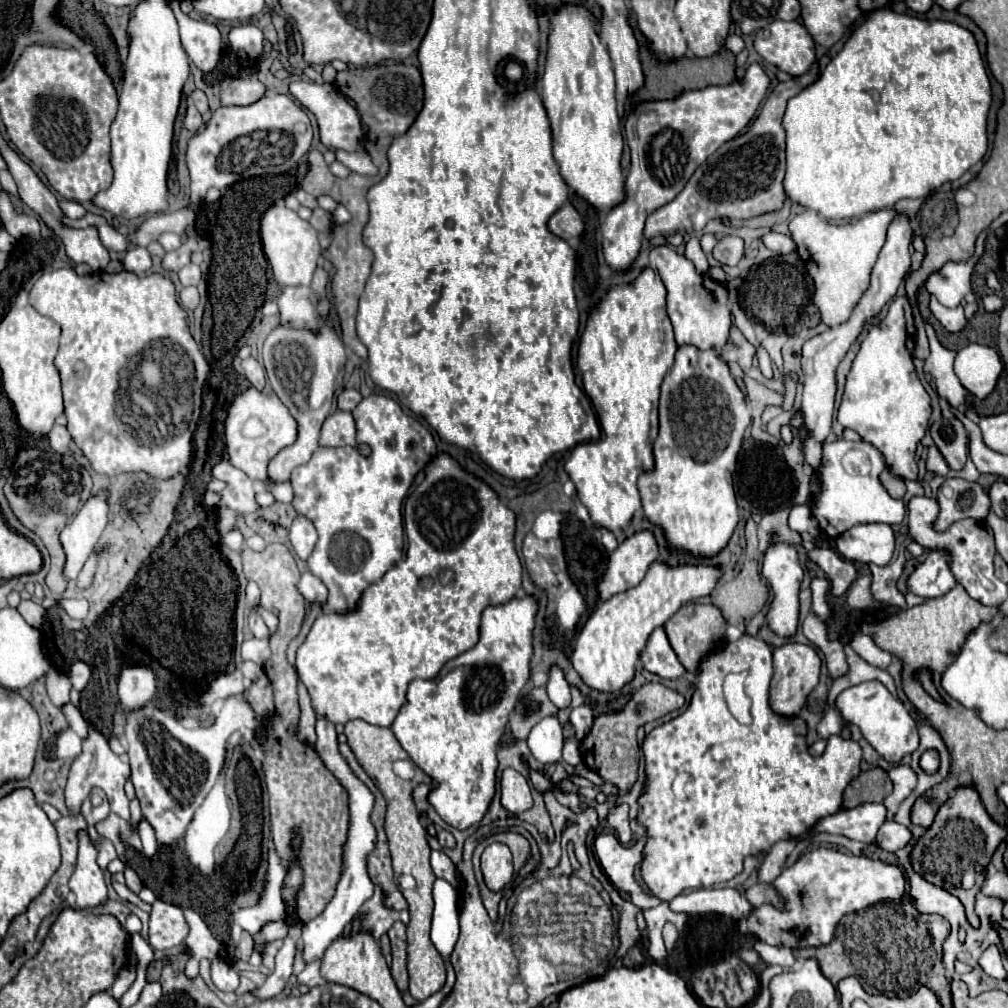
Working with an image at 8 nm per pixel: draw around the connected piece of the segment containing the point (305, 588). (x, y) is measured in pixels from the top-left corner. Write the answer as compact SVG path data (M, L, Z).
M309 570L301 576L297 588L305 596L307 602L323 602L323 600L327 600L327 586L323 586L323 582L319 578L315 578L315 574L311 574Z

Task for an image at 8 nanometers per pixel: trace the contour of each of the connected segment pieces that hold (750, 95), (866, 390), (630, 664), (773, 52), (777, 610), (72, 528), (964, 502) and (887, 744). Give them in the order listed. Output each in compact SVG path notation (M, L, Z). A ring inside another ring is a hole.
M751 64L745 78L729 86L707 86L699 92L683 92L675 100L645 102L627 116L625 136L631 148L631 168L625 178L625 198L609 210L601 224L603 254L613 270L629 268L641 248L645 218L671 202L691 174L751 122L769 86L771 80L763 68Z
M893 298L887 318L879 326L869 328L847 374L837 420L841 426L857 430L865 442L873 444L885 456L895 476L915 480L915 450L929 426L931 398L913 366L913 334L907 330L905 310L909 310L909 302Z
M655 560L639 586L633 586L623 594L615 594L607 602L599 604L581 628L571 660L583 682L601 692L617 692L623 684L631 682L639 652L647 644L651 632L663 626L681 608L681 604L711 594L721 576L723 566L669 564L665 560Z
M775 20L767 28L761 28L755 34L753 46L763 56L763 60L767 60L769 64L773 64L779 70L783 70L787 74L793 74L793 76L805 74L809 70L809 66L813 64L813 60L815 60L815 44L811 40L809 32L805 30L805 26L801 22L795 22L795 20L793 22Z
M775 542L763 558L763 576L767 578L767 582L771 584L775 598L771 604L771 610L767 614L767 624L779 634L779 636L791 636L797 628L797 616L799 616L799 586L803 580L803 568L799 566L799 556L795 546L787 544L787 542Z
M99 494L99 496L91 496L83 504L75 520L61 530L59 542L65 552L63 574L67 580L77 578L87 556L93 552L97 540L101 538L107 522L109 522L107 494Z
M947 478L937 492L939 516L933 522L933 530L945 532L953 522L963 518L983 520L991 502L987 492L977 482L963 478Z
M861 682L857 686L845 688L837 696L835 708L845 722L859 726L863 738L877 750L879 756L883 756L891 764L899 764L903 756L913 754L919 748L917 724L911 718L907 706L897 700L881 682Z

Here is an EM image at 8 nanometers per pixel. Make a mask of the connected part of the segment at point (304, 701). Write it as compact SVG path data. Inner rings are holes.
M299 682L299 706L301 706L301 720L299 720L299 728L297 728L297 734L299 734L299 740L305 742L305 744L313 744L315 742L315 722L317 722L317 716L311 708L311 700L309 700L309 694L307 690L303 688L303 684Z

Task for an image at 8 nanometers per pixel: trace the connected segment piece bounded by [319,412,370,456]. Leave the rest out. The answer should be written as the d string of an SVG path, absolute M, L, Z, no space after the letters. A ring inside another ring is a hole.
M335 412L327 416L327 420L323 422L321 436L319 436L319 444L331 446L331 448L349 445L364 456L370 454L370 449L358 449L359 445L355 439L355 422L353 422L351 412Z

